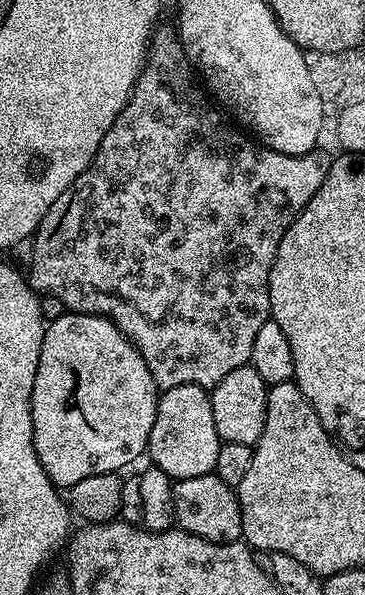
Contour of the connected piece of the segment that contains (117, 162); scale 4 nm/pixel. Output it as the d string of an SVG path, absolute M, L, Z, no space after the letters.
M155 28L134 90L126 100L126 106L120 111L116 123L108 127L108 135L104 135L92 163L74 180L68 191L64 191L64 195L60 195L60 199L52 203L38 225L38 232L32 238L34 249L28 258L28 280L35 293L60 299L60 303L64 303L71 313L96 313L99 317L108 318L138 348L159 390L165 391L181 385L199 385L201 389L209 391L220 383L220 379L224 379L224 375L236 371L236 367L250 364L256 334L266 321L271 320L270 272L276 259L276 251L280 247L280 239L284 239L284 231L288 231L296 215L300 215L308 199L312 199L312 195L320 191L320 183L328 179L332 157L329 152L317 147L304 155L284 155L277 153L275 149L267 149L245 132L237 133L218 114L219 106L207 96L203 86L196 80L195 70L175 30L162 28Z

